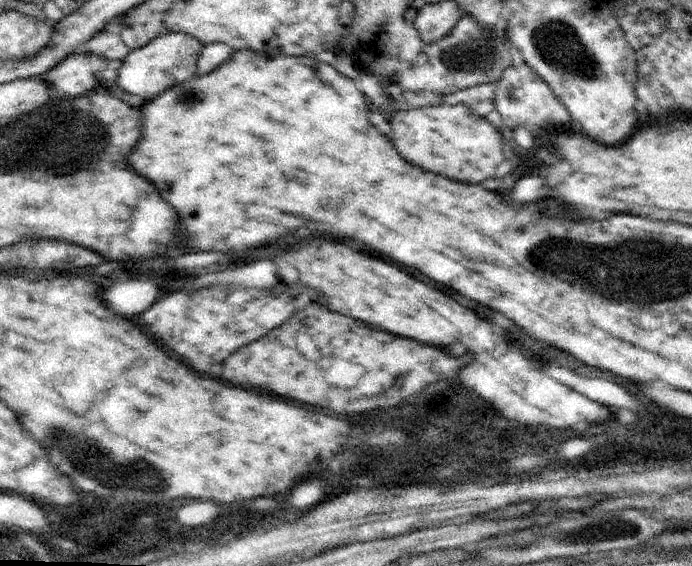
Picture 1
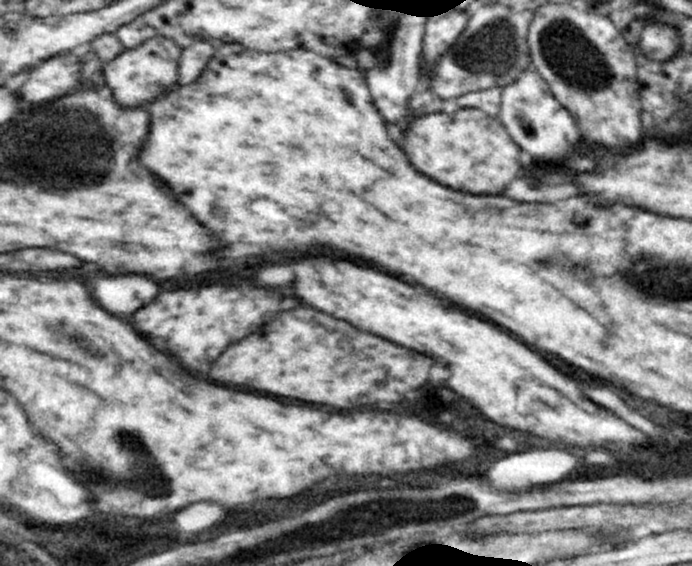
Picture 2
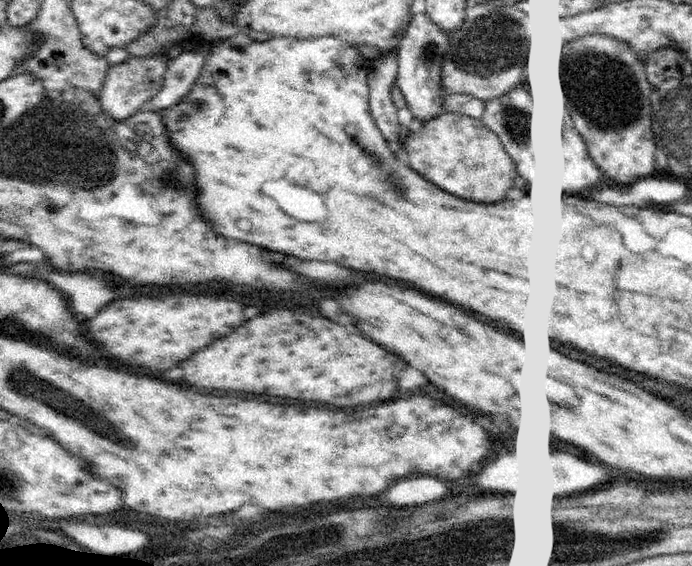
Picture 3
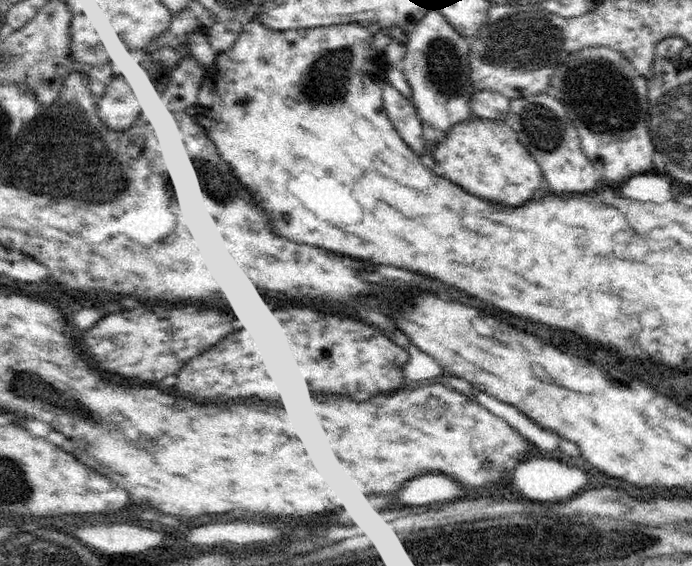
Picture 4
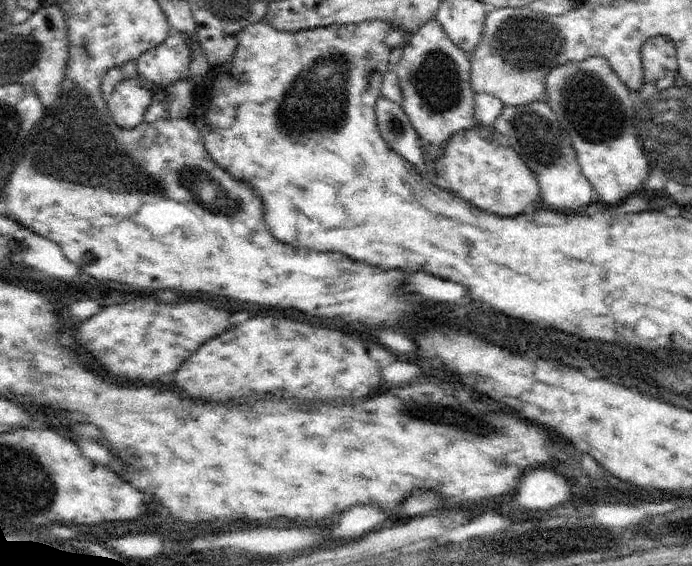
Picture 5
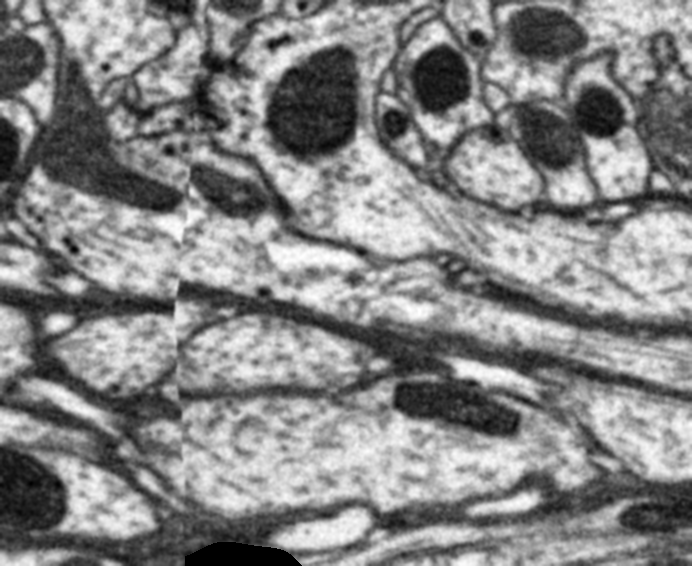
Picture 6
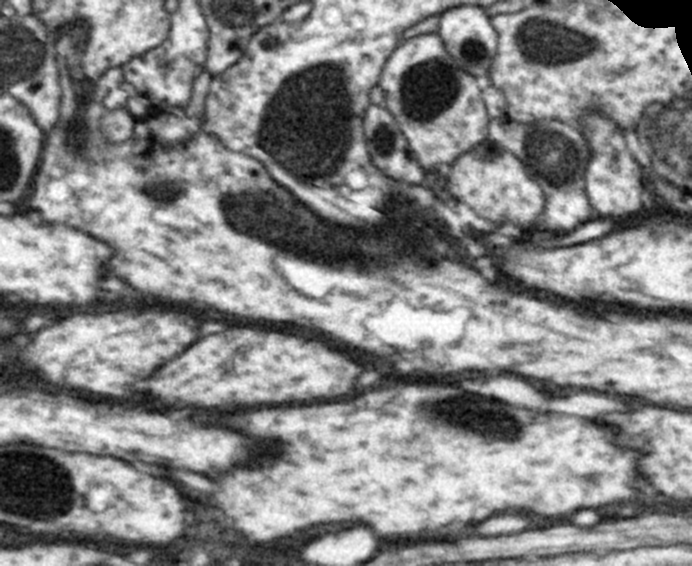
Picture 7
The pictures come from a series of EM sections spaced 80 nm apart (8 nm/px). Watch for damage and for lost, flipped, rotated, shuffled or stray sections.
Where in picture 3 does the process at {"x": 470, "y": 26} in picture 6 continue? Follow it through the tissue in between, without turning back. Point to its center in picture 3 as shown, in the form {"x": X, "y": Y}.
{"x": 445, "y": 2}

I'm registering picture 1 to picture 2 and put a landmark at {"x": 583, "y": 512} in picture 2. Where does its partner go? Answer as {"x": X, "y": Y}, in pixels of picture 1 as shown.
{"x": 582, "y": 509}

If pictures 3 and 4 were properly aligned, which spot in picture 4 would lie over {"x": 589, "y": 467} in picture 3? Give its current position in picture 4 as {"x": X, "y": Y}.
{"x": 573, "y": 466}

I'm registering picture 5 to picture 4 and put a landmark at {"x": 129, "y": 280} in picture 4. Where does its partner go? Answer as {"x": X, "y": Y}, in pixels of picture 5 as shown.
{"x": 141, "y": 268}

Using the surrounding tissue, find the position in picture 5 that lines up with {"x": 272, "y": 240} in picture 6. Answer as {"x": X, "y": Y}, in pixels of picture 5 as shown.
{"x": 272, "y": 249}

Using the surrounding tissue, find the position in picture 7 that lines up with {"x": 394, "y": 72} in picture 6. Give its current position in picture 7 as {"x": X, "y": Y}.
{"x": 388, "y": 78}

